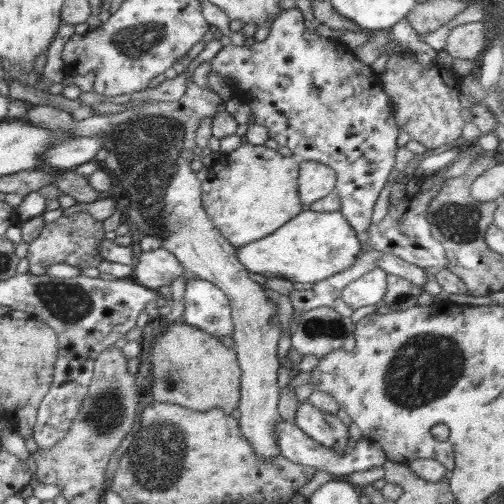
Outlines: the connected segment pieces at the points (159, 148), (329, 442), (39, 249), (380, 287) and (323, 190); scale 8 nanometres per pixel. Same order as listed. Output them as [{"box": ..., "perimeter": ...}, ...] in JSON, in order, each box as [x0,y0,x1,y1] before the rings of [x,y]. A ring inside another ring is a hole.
[{"box":[28,77,282,463],"perimeter":[[[192,77],[186,79],[186,92],[182,98],[172,102],[148,101],[143,106],[133,106],[122,112],[111,115],[93,116],[90,120],[74,120],[67,111],[55,108],[51,105],[36,104],[28,110],[28,120],[38,128],[46,128],[52,132],[68,132],[70,136],[98,136],[102,140],[102,148],[106,149],[108,157],[104,164],[111,170],[115,182],[124,187],[130,204],[128,204],[128,223],[144,235],[160,236],[161,248],[170,252],[185,270],[202,280],[207,280],[217,287],[228,297],[231,308],[231,320],[233,323],[232,340],[234,340],[235,351],[241,374],[240,400],[240,429],[242,435],[248,439],[248,444],[254,447],[256,455],[267,463],[267,458],[280,456],[278,440],[276,440],[276,423],[282,421],[278,414],[277,404],[280,400],[280,388],[278,387],[278,368],[281,361],[278,359],[278,342],[280,342],[281,326],[272,324],[274,316],[278,313],[278,305],[268,297],[261,284],[250,279],[249,270],[244,268],[237,256],[237,249],[231,246],[224,235],[212,223],[203,208],[201,182],[192,170],[192,157],[198,152],[195,143],[196,128],[202,118],[213,117],[217,106],[223,104],[228,114],[237,124],[247,124],[252,111],[246,102],[233,96],[224,101],[218,93],[212,89],[198,86]]]},{"box":[294,402,349,458],"perimeter":[[[299,402],[294,423],[312,440],[340,454],[340,458],[346,452],[349,438],[348,428],[336,415],[328,414],[312,406],[310,402]]]},{"box":[28,212,105,276],"perimeter":[[[76,212],[70,216],[62,216],[53,222],[45,224],[44,229],[32,240],[28,250],[29,273],[40,276],[46,274],[51,265],[64,263],[76,268],[98,268],[103,259],[99,254],[100,243],[105,239],[103,222],[92,218],[87,212]]]},{"box":[341,267,387,310],"perimeter":[[[378,267],[350,282],[342,290],[341,297],[344,304],[356,310],[362,306],[377,305],[384,298],[386,288],[387,272]]]},{"box":[298,160,336,205],"perimeter":[[[298,160],[299,200],[304,205],[312,205],[316,200],[325,198],[335,191],[336,173],[322,163],[308,160]]]}]

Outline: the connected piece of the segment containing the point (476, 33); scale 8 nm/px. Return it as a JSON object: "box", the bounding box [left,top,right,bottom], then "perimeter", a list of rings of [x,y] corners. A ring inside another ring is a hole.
{"box":[446,21,486,60],"perimeter":[[[482,21],[458,24],[448,34],[446,52],[455,59],[472,60],[486,46]]]}

